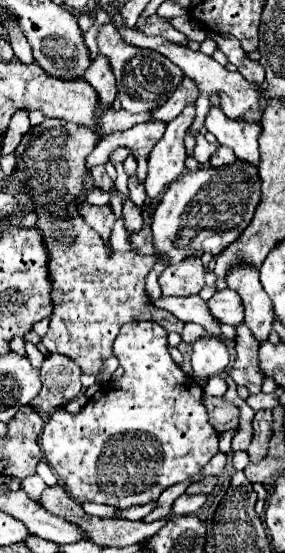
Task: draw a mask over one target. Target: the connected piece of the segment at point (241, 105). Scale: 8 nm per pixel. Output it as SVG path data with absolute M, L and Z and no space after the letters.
M118 26L118 32L122 36L122 40L130 46L138 46L138 48L150 48L150 50L156 50L160 52L162 56L166 56L168 60L172 60L182 72L184 76L188 76L192 82L196 82L198 90L200 90L200 96L196 100L196 116L194 118L194 124L192 124L192 130L199 130L204 126L204 120L206 112L208 112L208 98L212 94L218 94L221 102L222 110L225 111L225 115L234 120L246 120L246 122L260 122L262 118L262 110L258 106L258 98L264 96L268 98L266 90L258 90L254 84L248 84L240 72L228 72L224 66L220 66L214 58L210 56L204 56L202 52L194 52L190 50L188 46L180 46L180 44L174 44L162 36L146 36L142 32L136 32L134 28L124 28L124 26Z

